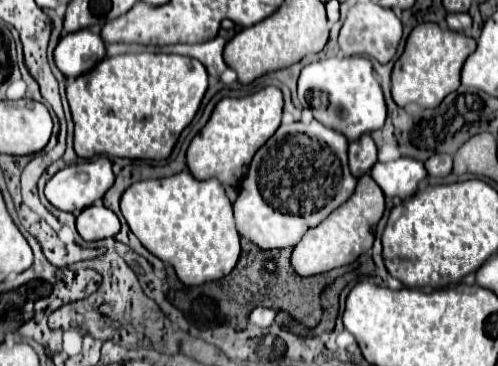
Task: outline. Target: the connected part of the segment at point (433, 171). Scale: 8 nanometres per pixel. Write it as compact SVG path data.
M433 155L425 161L425 169L431 177L445 177L451 173L453 159L449 155Z

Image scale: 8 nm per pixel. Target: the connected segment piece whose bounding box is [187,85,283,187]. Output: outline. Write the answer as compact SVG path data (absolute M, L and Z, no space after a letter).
M265 87L253 95L241 97L241 99L221 99L213 113L211 119L207 121L207 125L193 137L189 149L187 149L187 167L191 171L191 175L199 181L203 179L219 179L223 185L239 185L241 179L247 175L249 163L253 159L253 155L257 153L257 149L277 131L279 123L281 123L281 111L283 111L283 95L277 87Z

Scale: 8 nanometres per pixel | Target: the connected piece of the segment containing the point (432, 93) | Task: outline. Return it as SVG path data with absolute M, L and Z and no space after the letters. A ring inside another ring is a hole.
M437 23L417 25L405 45L403 55L397 59L391 73L393 101L403 107L407 103L419 103L421 107L437 107L449 93L459 87L459 73L465 59L475 51L475 39L463 33L441 29Z

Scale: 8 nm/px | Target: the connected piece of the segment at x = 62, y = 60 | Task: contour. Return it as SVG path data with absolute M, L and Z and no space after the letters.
M89 29L65 35L55 53L55 65L65 77L79 77L91 71L105 57L105 43Z

